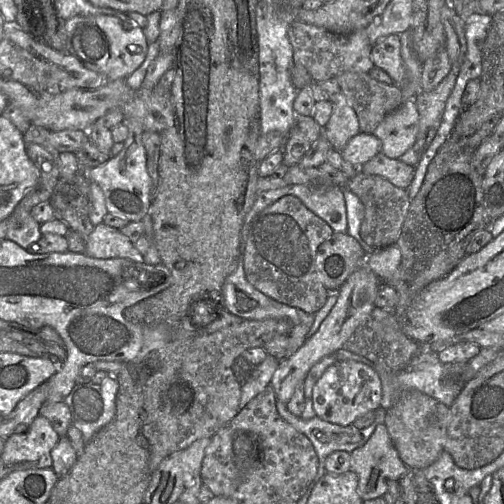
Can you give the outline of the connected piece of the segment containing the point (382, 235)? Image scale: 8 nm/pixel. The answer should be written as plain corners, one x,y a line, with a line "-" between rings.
360,168
354,177
348,179
346,189
357,195
364,206
364,218
360,226
363,240
374,248
395,245
411,201
406,189
398,188
380,176
365,174

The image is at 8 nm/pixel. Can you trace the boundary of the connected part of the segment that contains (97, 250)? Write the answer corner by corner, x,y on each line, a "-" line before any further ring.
104,223
94,226
84,254
97,259
124,258
135,263
143,263
144,259
144,255
119,229

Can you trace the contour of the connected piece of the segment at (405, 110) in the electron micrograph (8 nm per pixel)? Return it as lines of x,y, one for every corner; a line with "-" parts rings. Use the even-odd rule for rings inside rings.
408,98
388,114
372,132
381,141
381,152
398,159
416,142
419,112
415,99

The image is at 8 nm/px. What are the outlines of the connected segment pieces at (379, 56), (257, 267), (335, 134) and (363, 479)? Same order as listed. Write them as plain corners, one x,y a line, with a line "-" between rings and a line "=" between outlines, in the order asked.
391,34
380,38
371,49
374,66
386,71
394,83
401,88
408,83
408,78
401,55
401,38
=
285,195
259,212
251,223
244,250
248,282
264,295
315,314
326,303
329,290
321,281
316,252
333,229
296,196
=
342,92
331,95
331,117
323,128
323,135
332,148
341,151
348,141
360,132
357,114
=
384,422
376,425
369,440
351,452
351,470
359,478
360,497
383,497
393,481
411,470
400,458

